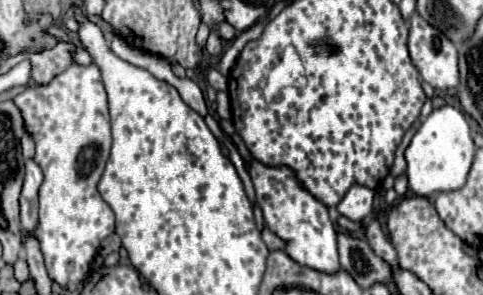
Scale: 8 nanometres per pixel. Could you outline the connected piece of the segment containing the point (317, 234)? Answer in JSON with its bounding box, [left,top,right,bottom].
[249,160,341,274]

